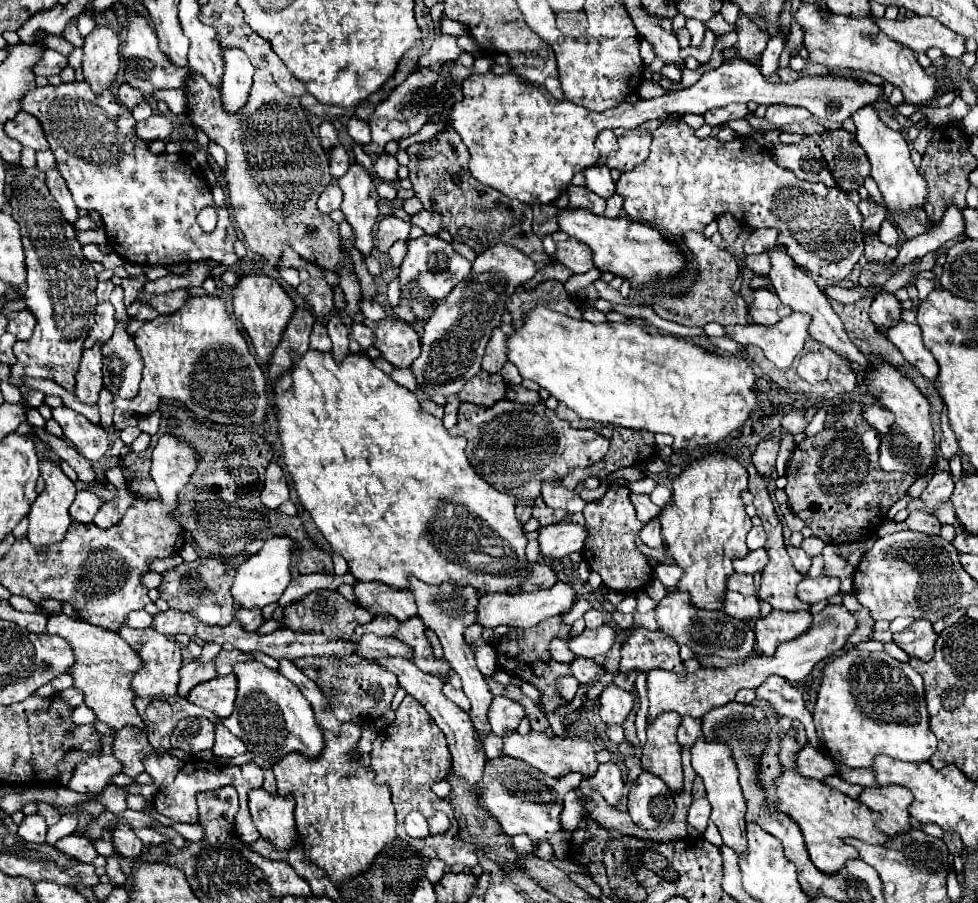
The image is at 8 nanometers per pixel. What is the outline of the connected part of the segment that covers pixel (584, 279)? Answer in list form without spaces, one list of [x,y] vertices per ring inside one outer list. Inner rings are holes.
[[[593,268],[593,270],[589,270],[589,272],[585,272],[585,274],[573,274],[563,286],[565,286],[565,290],[567,290],[571,296],[575,296],[579,288],[583,288],[583,286],[595,282],[599,276],[601,276],[601,272],[599,272],[597,268]]]

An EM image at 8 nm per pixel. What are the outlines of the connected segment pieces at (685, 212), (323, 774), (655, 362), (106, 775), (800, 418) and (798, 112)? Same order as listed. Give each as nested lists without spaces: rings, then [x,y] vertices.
[[[667,120],[653,132],[653,142],[651,142],[651,152],[649,152],[649,158],[639,164],[635,170],[631,172],[623,172],[617,180],[617,194],[623,196],[625,204],[625,212],[631,216],[631,218],[639,218],[637,222],[645,222],[649,224],[651,228],[659,230],[663,236],[681,236],[683,232],[689,232],[689,230],[695,230],[695,232],[703,232],[705,226],[715,220],[717,216],[721,214],[731,214],[733,218],[741,220],[745,226],[751,226],[751,228],[771,228],[775,226],[779,230],[779,238],[777,242],[783,244],[789,252],[789,256],[797,262],[797,266],[801,266],[803,270],[811,272],[811,274],[817,274],[817,276],[823,276],[823,278],[829,278],[829,280],[843,280],[851,270],[853,266],[857,264],[857,260],[861,258],[863,254],[863,228],[861,228],[861,222],[863,222],[863,216],[859,212],[859,208],[847,200],[847,196],[843,196],[843,192],[839,188],[827,188],[825,184],[811,184],[811,182],[803,182],[803,180],[795,180],[795,176],[791,176],[791,172],[779,168],[773,158],[769,156],[769,152],[761,146],[757,146],[755,142],[751,142],[749,138],[737,138],[733,142],[721,142],[717,138],[697,138],[695,136],[695,130],[689,128],[685,122],[675,122],[675,124],[667,124]]]
[[[345,722],[339,732],[321,730],[325,746],[319,756],[307,758],[299,752],[289,752],[273,764],[273,772],[277,790],[295,798],[295,824],[305,844],[305,856],[339,884],[367,870],[373,858],[397,838],[397,820],[389,786],[375,784],[375,770],[363,766],[361,756],[351,756],[361,740],[361,728],[353,722]]]
[[[539,306],[529,310],[529,314],[523,318],[523,326],[507,338],[507,360],[519,368],[523,378],[537,382],[581,418],[633,430],[669,434],[675,438],[675,450],[717,444],[727,434],[741,428],[751,410],[757,406],[757,376],[753,374],[749,360],[743,356],[713,356],[703,348],[675,336],[653,336],[641,330],[635,322],[593,324]]]
[[[97,754],[75,766],[69,788],[73,792],[101,792],[117,772],[121,772],[119,760],[115,760],[111,754]]]
[[[791,410],[787,416],[783,416],[781,426],[787,428],[791,434],[803,432],[807,428],[807,420],[805,420],[805,410]]]
[[[773,104],[767,106],[767,114],[765,118],[769,122],[773,122],[775,126],[785,126],[791,122],[801,122],[805,118],[811,118],[811,112],[799,108],[799,106],[785,106],[785,104]]]

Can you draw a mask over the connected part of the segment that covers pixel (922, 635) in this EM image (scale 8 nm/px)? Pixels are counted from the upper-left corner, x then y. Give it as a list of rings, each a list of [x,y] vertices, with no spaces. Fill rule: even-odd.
[[[915,620],[903,632],[893,634],[893,642],[901,650],[905,650],[909,656],[915,656],[923,662],[931,660],[935,640],[937,640],[937,634],[933,630],[933,624],[927,620]]]

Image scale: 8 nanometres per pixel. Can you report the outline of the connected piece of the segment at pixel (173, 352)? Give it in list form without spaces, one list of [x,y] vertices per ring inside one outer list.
[[[203,296],[203,298],[189,298],[185,308],[171,314],[171,316],[159,316],[145,324],[137,334],[135,342],[139,348],[139,354],[143,356],[145,368],[143,368],[143,380],[141,390],[131,400],[121,400],[119,396],[113,398],[115,408],[145,416],[159,408],[159,402],[163,398],[167,400],[179,400],[183,402],[197,420],[209,420],[213,424],[219,424],[223,428],[249,428],[257,426],[265,420],[267,414],[267,378],[261,366],[251,356],[245,338],[241,336],[237,324],[229,318],[225,302],[217,296]]]

